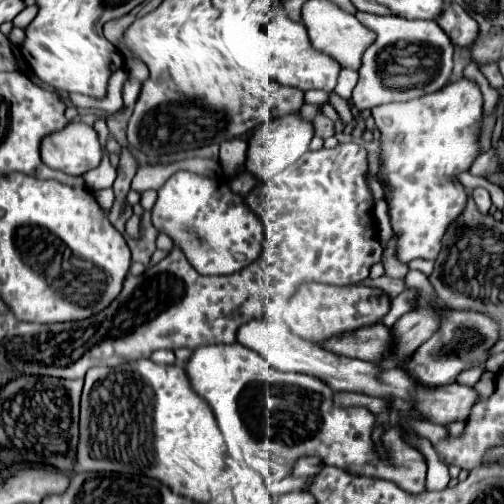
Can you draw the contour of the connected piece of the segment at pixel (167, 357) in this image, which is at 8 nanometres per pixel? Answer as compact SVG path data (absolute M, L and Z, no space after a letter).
M156 350L152 356L150 356L152 362L158 362L158 364L174 364L176 362L176 356L172 350Z

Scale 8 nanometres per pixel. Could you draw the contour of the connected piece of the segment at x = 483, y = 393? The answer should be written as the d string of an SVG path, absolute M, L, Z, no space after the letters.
M485 369L480 381L474 386L480 400L485 400L492 395L496 386L495 374Z

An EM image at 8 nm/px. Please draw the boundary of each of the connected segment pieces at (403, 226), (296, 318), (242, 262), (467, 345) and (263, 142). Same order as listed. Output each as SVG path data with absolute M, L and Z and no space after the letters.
M460 78L438 92L426 94L408 102L380 104L372 108L378 130L382 132L382 178L390 188L388 214L398 234L398 258L400 262L410 262L414 258L434 260L440 252L440 240L446 232L446 226L464 210L466 192L454 180L460 172L468 170L478 154L478 136L482 120L482 92L474 80Z
M302 284L298 292L288 300L282 314L290 330L310 342L322 344L336 334L346 334L364 326L380 322L390 312L390 300L386 294L380 294L378 288L368 286L330 286L330 284Z
M178 170L172 174L162 188L158 188L158 198L152 208L152 224L158 232L168 234L176 246L180 246L188 258L188 262L194 266L196 272L208 274L208 276L224 276L232 274L236 270L242 270L244 266L252 264L260 256L262 242L264 242L264 226L248 206L244 206L244 198L234 194L224 180L194 174L188 170Z
M452 310L448 312L448 316L442 318L438 332L412 354L412 360L408 362L406 370L414 378L420 378L420 382L430 386L452 384L456 382L456 374L460 374L462 370L486 362L488 348L496 342L496 338L498 338L498 326L490 318L478 312Z
M290 112L290 114L282 116L282 118L274 118L274 120L262 124L254 132L254 136L250 138L246 168L252 174L256 174L260 180L270 180L280 170L284 170L292 162L296 162L308 150L308 144L312 140L312 136L314 136L314 124L304 120L300 112Z

